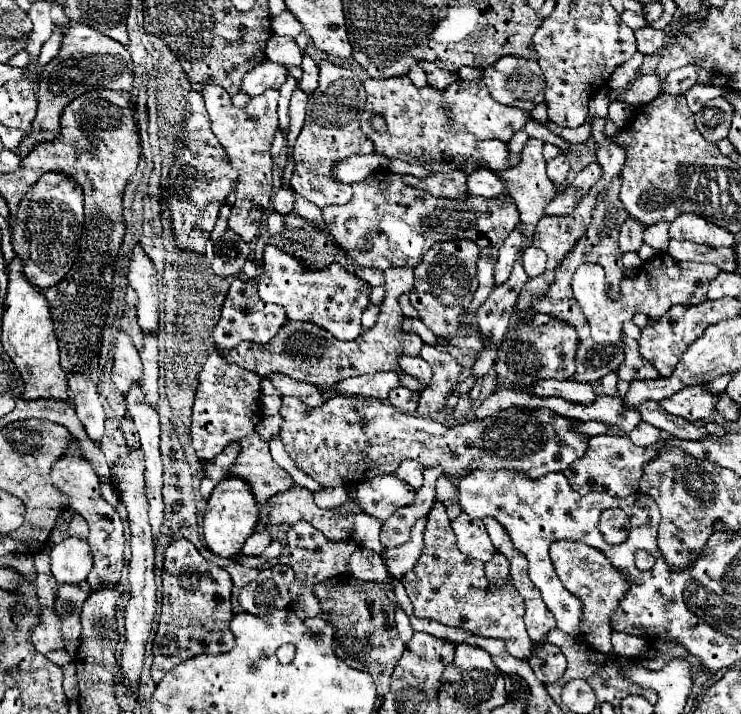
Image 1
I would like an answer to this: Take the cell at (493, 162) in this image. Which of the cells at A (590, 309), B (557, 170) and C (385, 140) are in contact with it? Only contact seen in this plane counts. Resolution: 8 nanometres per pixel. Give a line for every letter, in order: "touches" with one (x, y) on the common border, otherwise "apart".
A: apart
B: apart
C: touches (484, 140)

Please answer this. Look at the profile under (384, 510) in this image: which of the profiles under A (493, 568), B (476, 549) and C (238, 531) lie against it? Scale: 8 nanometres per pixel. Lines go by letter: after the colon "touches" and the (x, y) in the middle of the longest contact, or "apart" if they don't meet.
A: apart
B: apart
C: apart

